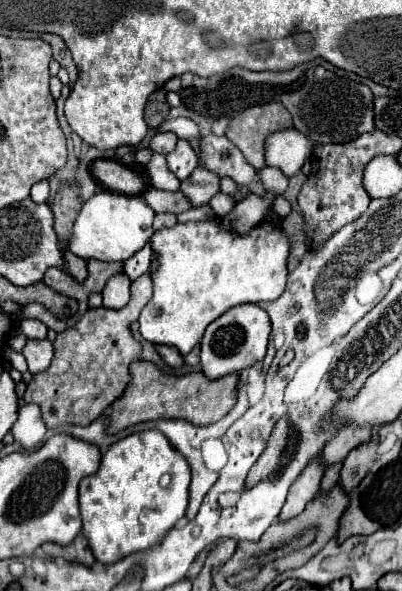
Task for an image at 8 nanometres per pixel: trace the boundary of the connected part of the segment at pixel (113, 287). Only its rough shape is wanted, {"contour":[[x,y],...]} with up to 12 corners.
{"contour":[[113,275],[103,289],[103,307],[125,307],[131,279]]}

